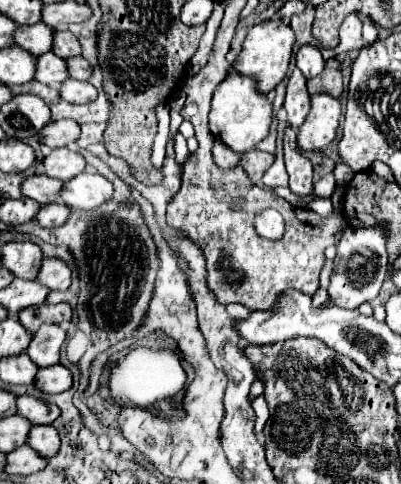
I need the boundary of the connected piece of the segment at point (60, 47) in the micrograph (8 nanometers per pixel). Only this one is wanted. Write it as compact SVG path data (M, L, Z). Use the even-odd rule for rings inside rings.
M54 30L54 42L52 42L52 52L60 58L72 58L82 52L78 46L78 38L68 32L68 30Z

